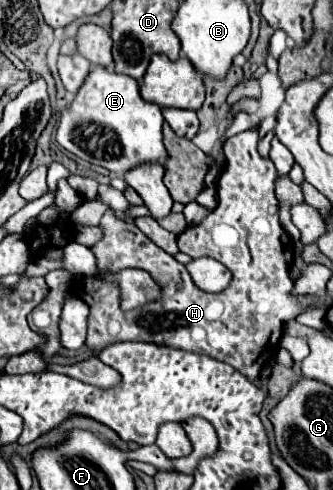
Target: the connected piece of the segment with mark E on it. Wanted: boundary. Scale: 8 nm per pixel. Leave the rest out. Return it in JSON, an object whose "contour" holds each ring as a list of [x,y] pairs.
{"contour":[[[93,66],[73,102],[59,112],[55,140],[77,158],[123,174],[141,162],[165,164],[167,154],[161,126],[161,108],[141,98],[135,78],[103,66]]]}

